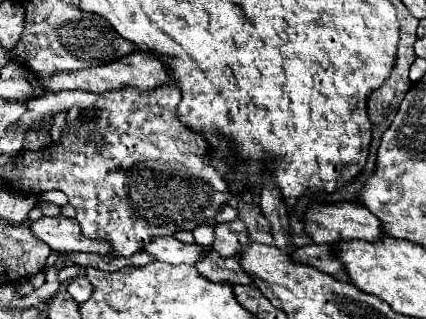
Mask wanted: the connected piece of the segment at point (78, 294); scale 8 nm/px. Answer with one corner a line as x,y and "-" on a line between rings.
81,275
81,277
75,277
75,279
69,283
67,293
69,293
77,303
83,303
83,301
87,301
87,299
91,297
93,289
91,289
91,283
87,281
87,277

